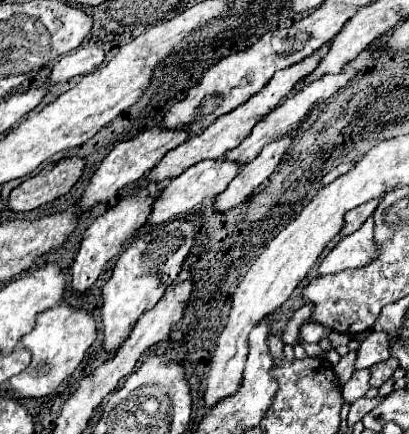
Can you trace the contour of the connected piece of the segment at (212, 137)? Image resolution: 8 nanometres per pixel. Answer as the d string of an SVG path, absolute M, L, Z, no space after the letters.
M330 43L322 45L316 53L308 55L308 57L302 59L300 63L296 63L296 65L284 69L284 71L274 73L272 79L270 79L256 95L252 95L244 105L240 105L238 109L234 109L234 111L222 115L220 119L216 119L216 121L214 121L208 129L204 129L200 135L190 137L182 147L176 147L176 149L172 149L170 153L166 153L166 155L162 157L162 161L148 173L146 183L154 181L154 183L158 185L158 183L162 183L164 179L170 179L170 177L180 175L182 171L186 171L186 169L192 167L192 165L196 165L196 163L202 161L202 159L220 159L222 155L226 155L230 149L234 149L238 143L242 143L244 137L250 135L250 131L254 129L254 125L256 125L258 121L262 121L270 111L274 111L274 109L290 95L290 89L294 89L304 77L308 77L308 75L318 67L318 63L320 63L322 57L328 53L328 49L330 49Z

